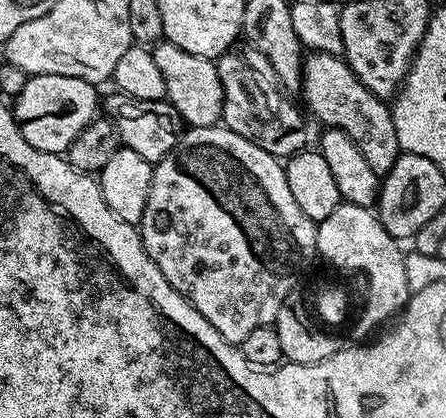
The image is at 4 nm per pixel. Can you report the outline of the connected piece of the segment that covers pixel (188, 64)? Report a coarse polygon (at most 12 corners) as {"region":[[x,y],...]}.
{"region":[[161,41],[152,56],[188,127],[223,120],[215,62]]}

